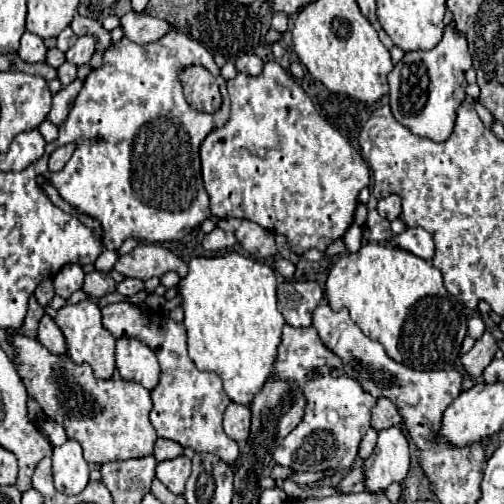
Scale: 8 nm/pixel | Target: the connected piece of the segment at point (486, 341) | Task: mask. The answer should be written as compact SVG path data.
M486 330L484 336L476 340L476 344L472 346L472 350L460 356L460 364L462 364L464 372L470 374L472 378L478 378L484 372L484 368L494 360L496 350L498 350L496 340L490 334L490 330Z

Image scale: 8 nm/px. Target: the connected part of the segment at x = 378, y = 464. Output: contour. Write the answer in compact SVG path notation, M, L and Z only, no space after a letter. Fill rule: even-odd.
M400 426L380 430L374 452L364 460L366 488L370 492L384 492L388 484L402 482L408 474L410 452L408 440Z

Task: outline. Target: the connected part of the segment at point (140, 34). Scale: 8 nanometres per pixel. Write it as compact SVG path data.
M128 12L120 18L120 26L124 30L124 36L130 38L136 44L148 44L158 38L162 38L172 26L166 20L154 18L146 12Z

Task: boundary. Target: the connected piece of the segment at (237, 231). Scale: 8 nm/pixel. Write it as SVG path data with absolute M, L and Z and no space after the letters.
M224 218L218 222L218 226L222 230L232 232L238 238L238 242L242 244L242 248L258 260L266 260L278 252L274 234L270 230L258 226L256 222L238 220L238 218L228 218L228 220Z

